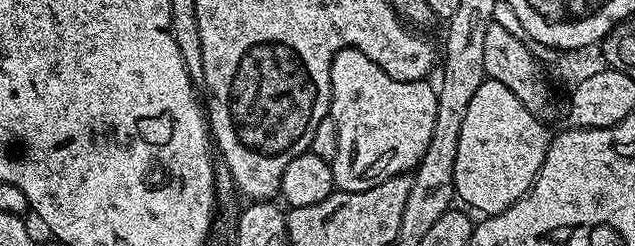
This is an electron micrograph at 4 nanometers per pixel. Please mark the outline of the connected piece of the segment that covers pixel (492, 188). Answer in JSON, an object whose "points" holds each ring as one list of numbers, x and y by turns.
{"points":[[486,78,467,105,455,157,453,187,456,196,484,216,498,215,532,190,546,159,551,138,544,123,530,113,511,89]]}

